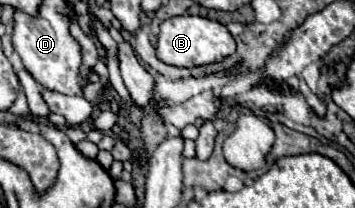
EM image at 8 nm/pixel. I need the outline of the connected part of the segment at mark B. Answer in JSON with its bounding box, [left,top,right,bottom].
[155,16,235,68]

